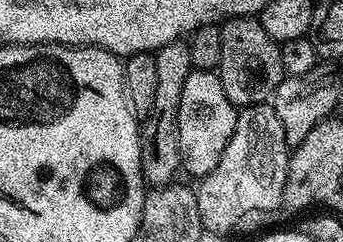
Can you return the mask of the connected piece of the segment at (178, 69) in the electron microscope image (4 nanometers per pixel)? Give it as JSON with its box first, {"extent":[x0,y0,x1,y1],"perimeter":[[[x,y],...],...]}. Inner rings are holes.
{"extent":[142,43,192,186],"perimeter":[[[185,43],[165,44],[153,53],[156,62],[156,102],[150,120],[144,124],[145,139],[142,142],[142,179],[150,186],[165,186],[175,179],[180,172],[178,155],[178,95],[184,86],[184,78],[192,71],[190,49]],[[147,132],[147,133],[146,133]],[[150,135],[150,137],[148,136]]]}

